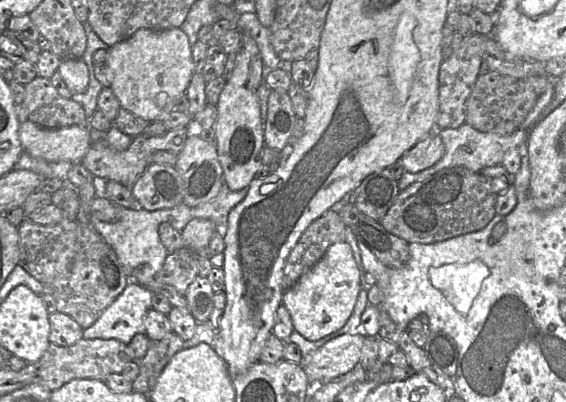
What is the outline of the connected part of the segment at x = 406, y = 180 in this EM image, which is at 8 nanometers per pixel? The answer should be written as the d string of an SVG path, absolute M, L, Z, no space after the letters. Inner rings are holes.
M463 123L457 128L446 128L437 130L444 145L442 157L431 167L417 173L405 171L398 181L398 188L401 191L406 189L412 183L421 181L428 176L450 167L465 167L474 172L480 172L486 167L501 164L506 151L511 148L524 147L527 144L529 131L519 130L511 134L499 134L488 131L480 131L467 123Z

